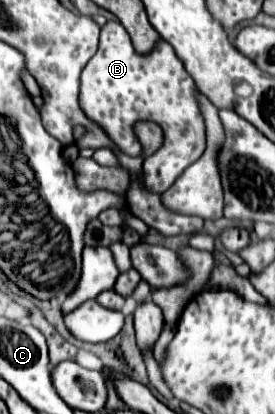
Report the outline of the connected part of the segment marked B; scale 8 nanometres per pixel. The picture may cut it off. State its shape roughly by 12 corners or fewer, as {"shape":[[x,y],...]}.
{"shape":[[118,21],[82,71],[80,107],[118,147],[154,121],[140,183],[164,193],[206,149],[170,43],[140,55]]}

